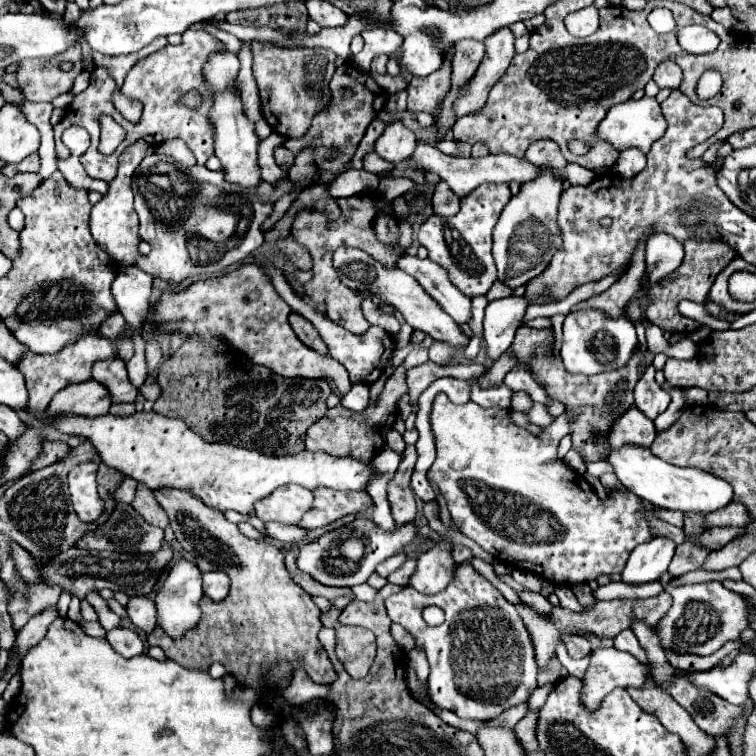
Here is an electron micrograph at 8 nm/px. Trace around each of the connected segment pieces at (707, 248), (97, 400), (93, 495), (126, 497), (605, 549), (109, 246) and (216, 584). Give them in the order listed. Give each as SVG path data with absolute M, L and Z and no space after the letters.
M690 238L686 242L686 256L684 256L682 266L678 270L674 270L672 274L668 274L662 282L648 286L648 292L646 292L648 308L644 312L646 320L650 324L658 324L660 328L668 328L668 332L672 332L672 334L690 334L690 332L698 330L700 328L698 322L688 320L678 312L678 302L692 300L692 302L704 304L708 300L708 292L712 288L712 282L716 280L720 270L724 270L724 266L728 266L736 256L738 256L738 252L732 250L732 246L728 246L722 240L694 240L694 238Z
M86 380L80 384L70 384L62 388L50 402L48 410L54 412L74 412L84 414L88 418L108 414L112 406L112 396L108 388L96 380Z
M98 462L74 466L68 474L68 490L72 506L82 522L96 522L104 512L104 500L96 492Z
M126 478L126 480L120 484L120 490L116 490L116 494L114 494L116 502L126 502L126 504L130 504L130 502L134 500L136 486L138 486L138 482L136 482L136 480Z
M446 394L436 396L430 420L438 456L428 472L428 478L436 480L436 486L442 484L438 488L448 502L448 510L456 526L496 560L526 564L516 568L534 572L556 586L574 586L596 580L602 574L620 574L634 546L656 538L646 520L642 498L624 490L600 500L592 486L566 466L562 458L558 458L558 444L570 432L570 422L564 414L544 428L540 436L518 428L514 422L506 422L508 418L510 410L482 408L474 402L456 406Z
M134 142L132 146L128 146L118 158L118 176L108 184L108 194L98 204L94 204L92 212L90 212L88 228L90 228L92 238L96 240L96 244L102 250L112 254L114 262L123 267L132 266L136 262L136 258L140 256L140 252L138 252L138 242L140 242L138 216L134 210L134 192L130 188L130 182L132 182L136 168L144 160L144 156L148 156L152 152L154 152L154 148L148 146L146 142Z
M204 572L204 594L214 602L220 602L230 592L230 578L224 572Z

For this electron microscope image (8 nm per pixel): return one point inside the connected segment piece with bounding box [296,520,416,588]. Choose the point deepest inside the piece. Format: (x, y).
(346, 556)

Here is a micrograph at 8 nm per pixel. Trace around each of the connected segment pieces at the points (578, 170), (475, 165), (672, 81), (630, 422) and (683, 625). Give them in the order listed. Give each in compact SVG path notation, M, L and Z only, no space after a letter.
M568 164L564 168L564 176L572 186L588 186L594 180L596 174L592 170L588 170L588 168L578 166L578 164Z
M420 142L412 154L412 162L416 162L418 166L424 166L426 172L436 172L442 180L446 180L450 184L450 188L464 198L466 194L470 194L472 188L484 184L484 182L530 182L534 178L538 178L540 168L534 166L532 162L528 162L526 158L516 158L510 154L488 154L486 158L456 158L456 156L446 156L442 154L436 146L432 144L424 144Z
M662 62L658 68L656 68L656 74L654 74L654 82L660 86L660 88L680 88L682 84L682 70L674 64L674 62Z
M630 408L612 428L612 434L608 440L612 440L612 450L620 450L626 444L636 444L636 446L650 446L656 438L656 426L652 420L648 420L640 410Z
M702 582L690 586L668 586L672 596L670 610L658 620L654 632L658 634L660 646L664 650L672 650L676 654L698 654L710 656L724 642L740 636L744 628L748 628L748 604L740 594L732 594L720 582Z

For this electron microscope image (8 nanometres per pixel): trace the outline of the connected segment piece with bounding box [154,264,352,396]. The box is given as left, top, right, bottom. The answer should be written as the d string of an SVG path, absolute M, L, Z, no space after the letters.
M244 264L238 270L192 284L180 294L162 294L160 304L154 310L158 326L162 330L174 330L200 338L224 338L236 350L244 352L252 362L270 368L272 372L288 378L332 378L340 396L348 394L352 384L348 372L340 362L330 356L320 356L308 350L292 332L288 324L290 306L276 294L270 276L256 264Z

